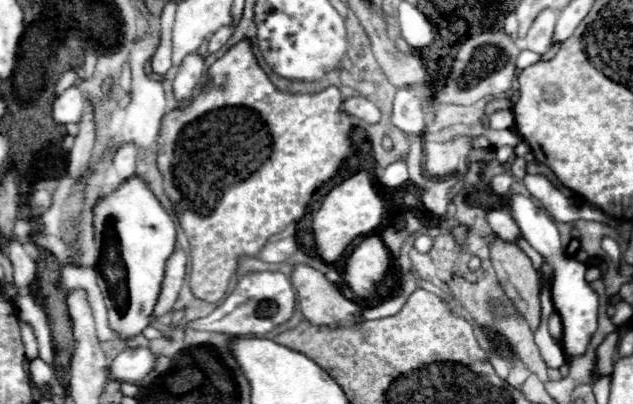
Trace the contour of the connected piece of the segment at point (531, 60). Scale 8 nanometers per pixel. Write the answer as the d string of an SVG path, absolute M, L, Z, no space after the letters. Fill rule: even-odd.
M521 50L521 54L519 54L519 58L517 58L517 68L519 70L523 70L523 68L527 68L527 66L531 66L531 64L535 64L535 62L539 62L539 54L537 52L531 52L531 50Z

